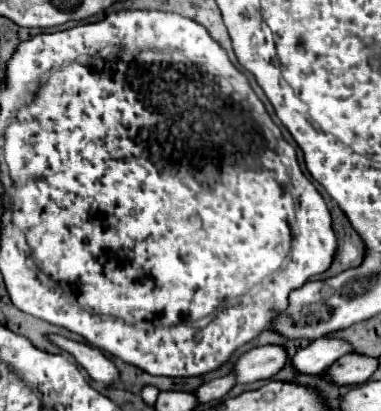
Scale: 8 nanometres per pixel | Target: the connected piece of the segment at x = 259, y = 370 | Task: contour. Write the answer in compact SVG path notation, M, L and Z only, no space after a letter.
M266 345L266 347L254 347L246 353L242 353L234 361L234 375L238 385L270 379L276 375L286 363L286 351L278 345Z

